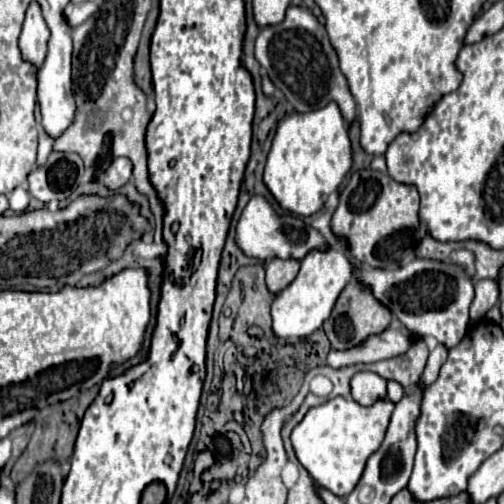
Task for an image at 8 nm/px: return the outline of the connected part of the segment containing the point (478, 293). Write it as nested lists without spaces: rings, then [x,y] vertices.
[[[477,280],[475,282],[475,300],[471,304],[471,320],[483,318],[499,300],[499,282],[497,280]]]

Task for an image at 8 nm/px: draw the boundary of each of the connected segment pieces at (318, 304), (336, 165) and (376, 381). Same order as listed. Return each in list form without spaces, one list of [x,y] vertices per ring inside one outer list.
[[[335,238],[333,244],[329,244],[327,252],[319,252],[319,250],[309,252],[301,260],[301,270],[297,278],[283,292],[279,292],[271,304],[273,336],[295,340],[295,338],[307,338],[309,334],[319,330],[321,324],[329,318],[337,302],[337,296],[351,280],[351,270],[353,270],[353,264],[347,254],[347,244],[339,238]]]
[[[335,102],[313,112],[287,114],[273,138],[265,164],[265,186],[279,206],[297,216],[311,216],[323,208],[329,194],[339,188],[351,168],[351,140],[345,120]]]
[[[357,372],[351,380],[351,396],[361,406],[371,406],[381,398],[387,398],[387,380],[373,372]]]

